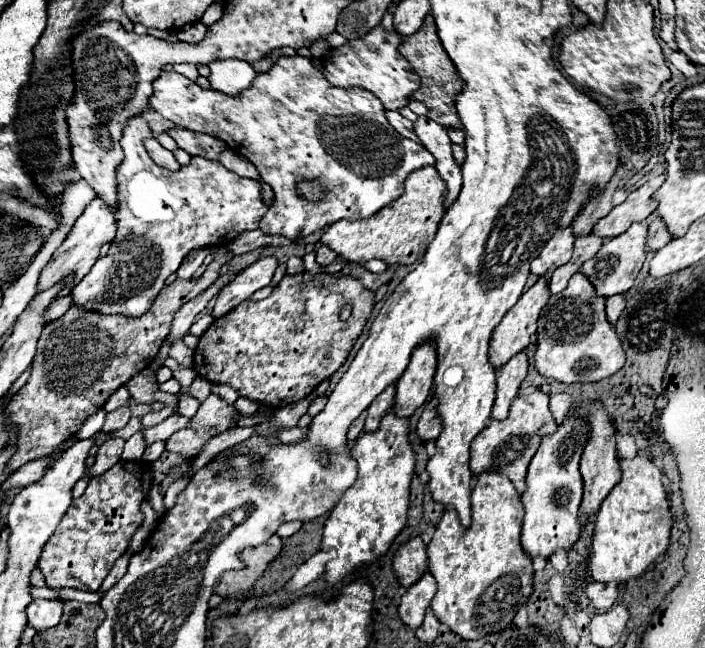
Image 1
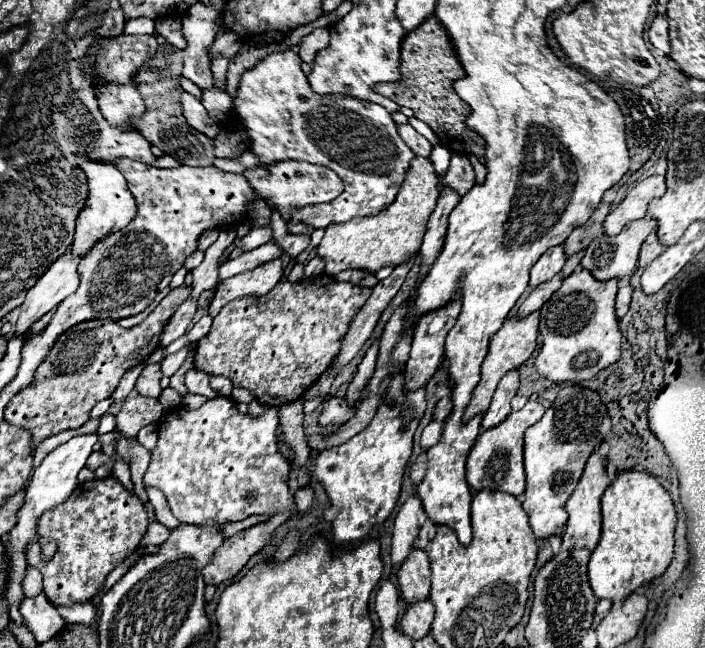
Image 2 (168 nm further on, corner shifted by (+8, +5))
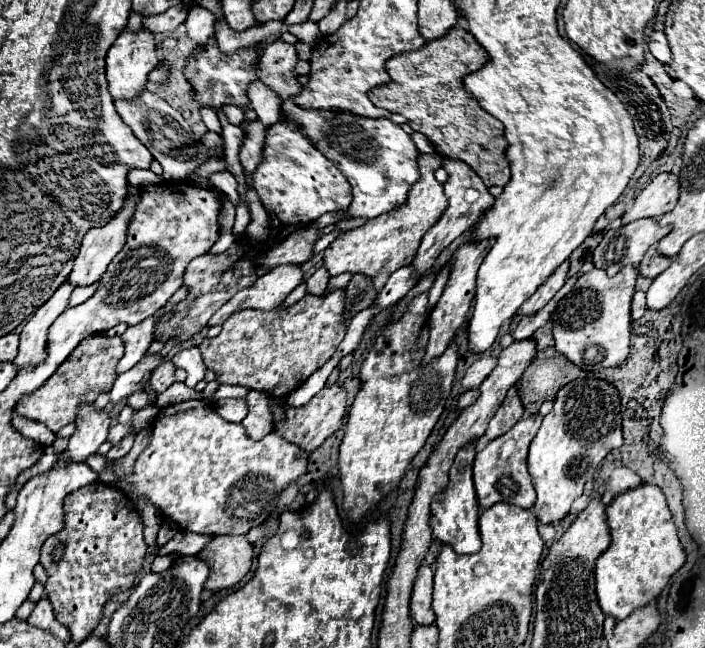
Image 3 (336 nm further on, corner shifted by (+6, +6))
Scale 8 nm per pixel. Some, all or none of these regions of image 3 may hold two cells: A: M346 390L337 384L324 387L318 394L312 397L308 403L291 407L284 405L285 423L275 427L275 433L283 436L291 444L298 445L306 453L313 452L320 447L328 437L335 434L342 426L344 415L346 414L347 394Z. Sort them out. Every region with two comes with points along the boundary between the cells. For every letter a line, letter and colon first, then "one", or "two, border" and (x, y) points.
A: one

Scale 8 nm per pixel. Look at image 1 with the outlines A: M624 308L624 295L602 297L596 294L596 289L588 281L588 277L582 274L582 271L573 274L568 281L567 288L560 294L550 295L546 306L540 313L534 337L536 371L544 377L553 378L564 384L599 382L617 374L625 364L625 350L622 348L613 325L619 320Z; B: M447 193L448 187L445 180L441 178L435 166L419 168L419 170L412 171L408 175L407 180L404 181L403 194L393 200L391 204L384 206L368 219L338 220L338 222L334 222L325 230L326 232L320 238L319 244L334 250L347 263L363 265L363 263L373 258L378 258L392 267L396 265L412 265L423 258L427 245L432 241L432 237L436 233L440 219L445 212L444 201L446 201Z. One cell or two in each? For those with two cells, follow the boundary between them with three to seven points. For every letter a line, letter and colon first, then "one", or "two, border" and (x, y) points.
A: two, border (605, 297), (604, 312), (606, 319), (612, 325)
B: one

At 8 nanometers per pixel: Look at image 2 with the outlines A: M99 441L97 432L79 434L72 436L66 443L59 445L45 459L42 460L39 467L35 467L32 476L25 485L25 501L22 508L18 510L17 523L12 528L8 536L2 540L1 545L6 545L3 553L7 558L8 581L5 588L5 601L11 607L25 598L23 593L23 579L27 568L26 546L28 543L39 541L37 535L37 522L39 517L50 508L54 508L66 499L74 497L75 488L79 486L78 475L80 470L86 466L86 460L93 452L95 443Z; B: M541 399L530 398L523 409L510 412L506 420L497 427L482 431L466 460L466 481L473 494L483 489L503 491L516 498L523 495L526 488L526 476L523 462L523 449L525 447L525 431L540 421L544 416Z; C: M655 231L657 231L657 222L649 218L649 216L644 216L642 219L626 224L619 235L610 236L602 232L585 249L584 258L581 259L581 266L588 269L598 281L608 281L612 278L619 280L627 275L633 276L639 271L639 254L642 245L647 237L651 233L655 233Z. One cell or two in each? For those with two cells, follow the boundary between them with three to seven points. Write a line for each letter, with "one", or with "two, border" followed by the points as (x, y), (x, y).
A: one
B: one
C: one

